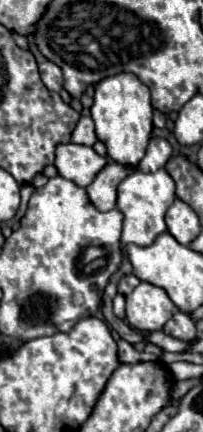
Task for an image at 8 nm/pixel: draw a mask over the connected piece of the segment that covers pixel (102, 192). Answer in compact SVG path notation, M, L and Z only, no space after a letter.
M108 162L92 180L92 184L86 188L90 202L100 210L108 212L116 208L116 188L118 184L132 172L134 168L122 166L116 162Z

